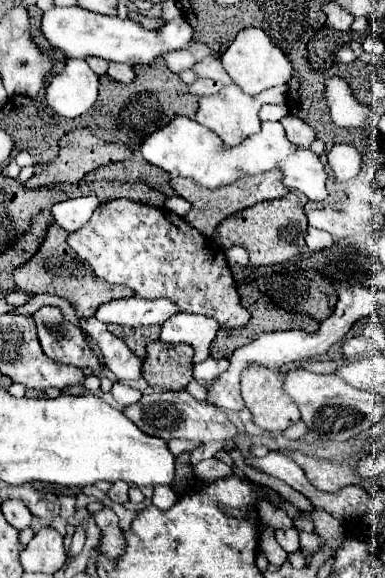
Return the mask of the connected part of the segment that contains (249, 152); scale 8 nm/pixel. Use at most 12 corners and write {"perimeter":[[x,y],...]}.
{"perimeter":[[177,116],[139,146],[171,176],[205,188],[279,168],[287,188],[323,202],[327,172],[281,122],[235,148]]}

